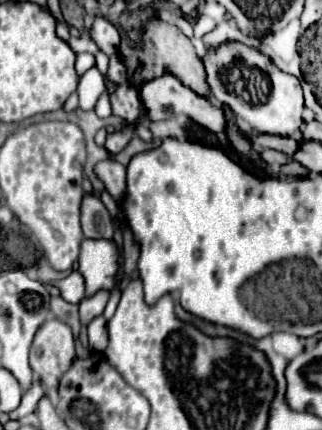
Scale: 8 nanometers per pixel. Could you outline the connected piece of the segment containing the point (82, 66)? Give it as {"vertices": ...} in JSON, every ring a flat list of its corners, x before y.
{"vertices":[[79,53,77,55,77,65,75,65,75,69,77,69,77,73,79,75,83,75,89,67,93,67,95,65,95,57,91,55,91,53]]}

